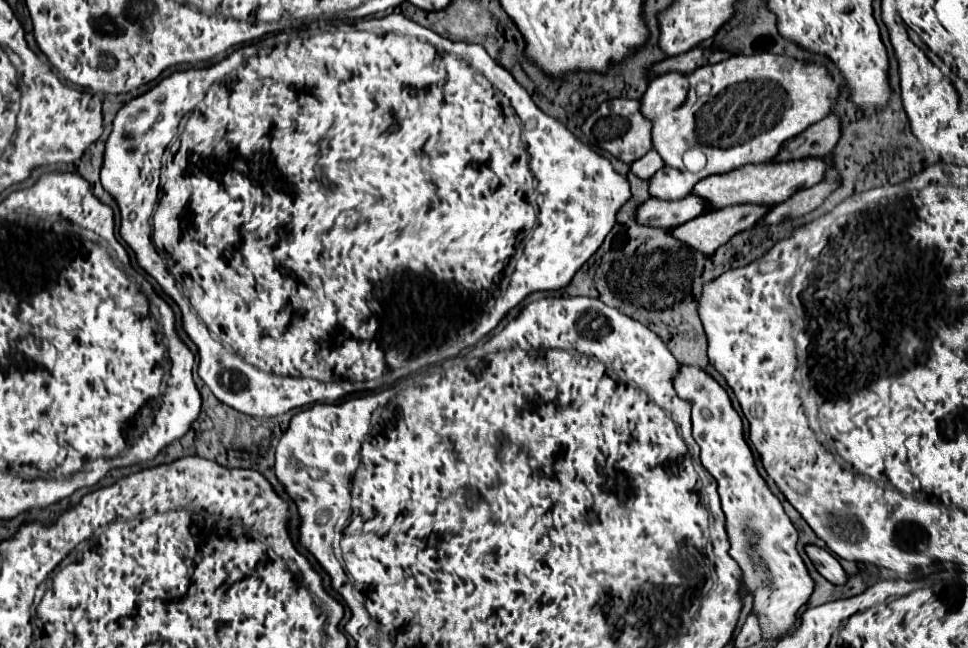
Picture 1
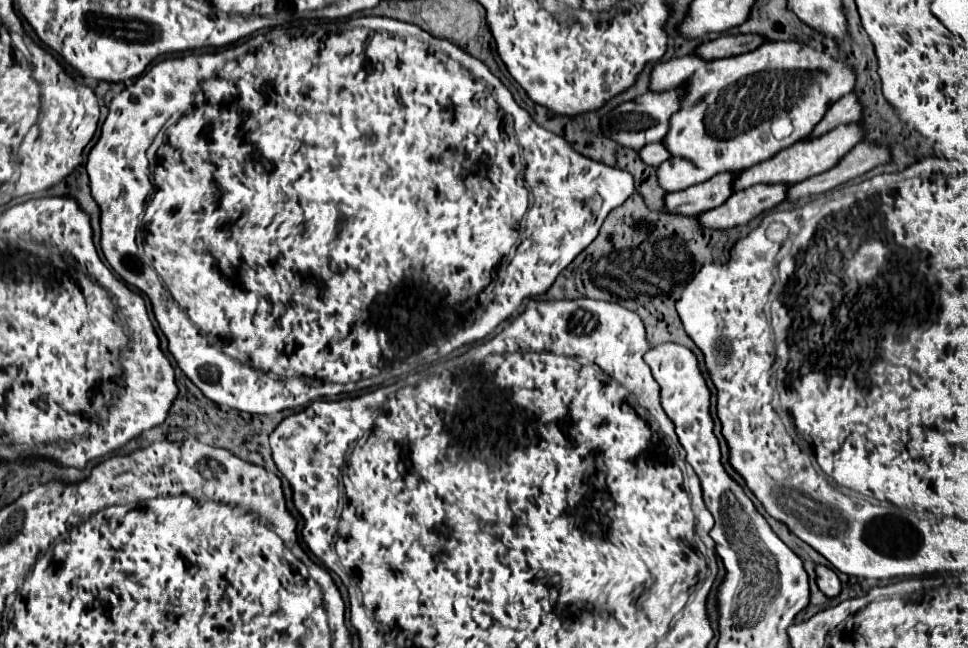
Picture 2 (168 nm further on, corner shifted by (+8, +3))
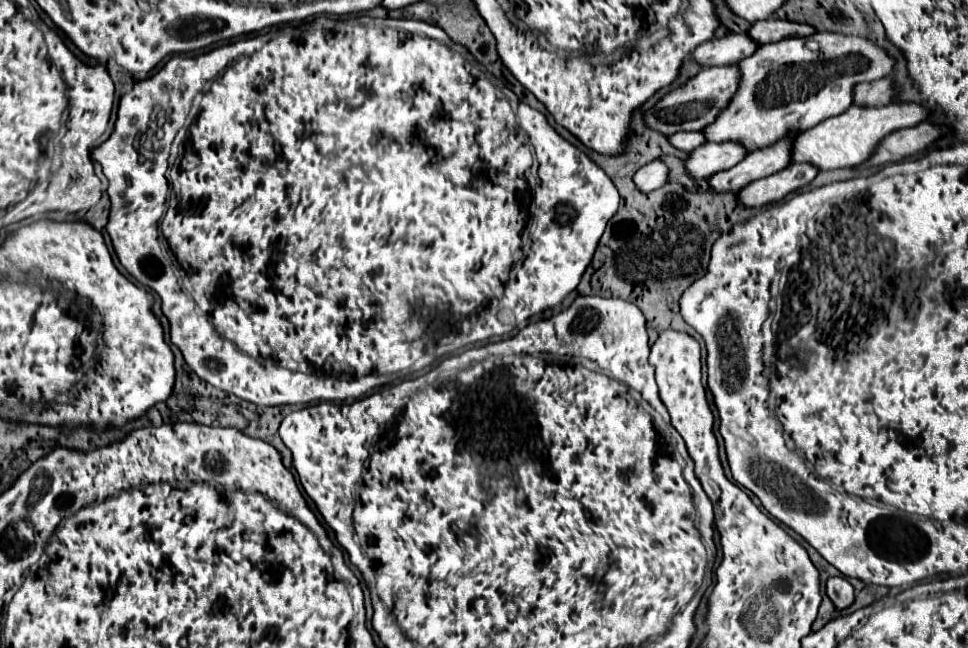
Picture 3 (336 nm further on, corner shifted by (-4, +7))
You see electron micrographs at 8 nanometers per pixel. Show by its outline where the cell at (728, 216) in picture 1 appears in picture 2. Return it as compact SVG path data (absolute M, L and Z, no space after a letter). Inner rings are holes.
M755 184L735 192L725 204L703 212L699 220L707 228L733 228L747 224L765 210L771 210L787 198L789 184Z

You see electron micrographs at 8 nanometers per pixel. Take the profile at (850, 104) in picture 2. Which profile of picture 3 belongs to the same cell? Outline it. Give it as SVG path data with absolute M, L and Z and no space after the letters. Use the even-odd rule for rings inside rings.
M881 78L875 82L857 84L853 90L853 102L857 106L887 106L893 98L895 90L889 78Z

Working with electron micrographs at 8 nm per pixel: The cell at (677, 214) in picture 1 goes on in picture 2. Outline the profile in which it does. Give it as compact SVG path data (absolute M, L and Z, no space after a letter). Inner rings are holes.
M721 172L703 184L695 184L679 192L669 192L665 196L665 206L675 214L703 214L721 206L733 194L733 182L737 176L739 172Z

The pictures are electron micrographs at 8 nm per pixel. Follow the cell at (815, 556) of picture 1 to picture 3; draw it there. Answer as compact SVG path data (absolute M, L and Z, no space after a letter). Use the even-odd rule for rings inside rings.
M831 576L827 580L827 596L839 610L843 610L853 602L853 586L841 576Z

